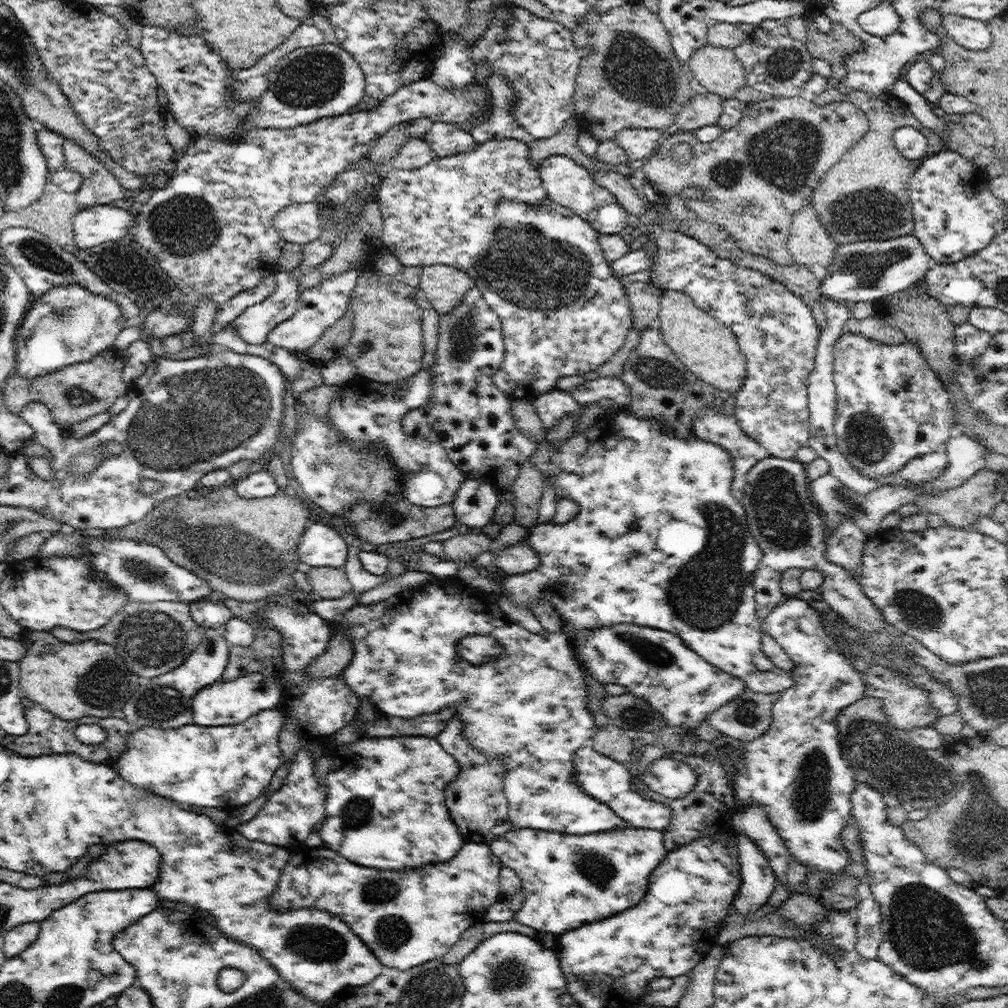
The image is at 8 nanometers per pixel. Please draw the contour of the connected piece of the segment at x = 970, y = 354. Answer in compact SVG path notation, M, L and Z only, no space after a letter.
M968 321L964 322L954 330L955 355L964 363L972 365L978 355L986 351L991 338L993 337L988 332L978 330Z

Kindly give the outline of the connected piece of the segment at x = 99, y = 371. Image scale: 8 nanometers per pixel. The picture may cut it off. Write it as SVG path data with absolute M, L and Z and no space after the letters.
M111 348L94 356L89 362L69 365L34 379L22 378L14 370L1 386L1 392L8 410L16 416L20 416L25 406L31 402L45 404L54 423L64 433L72 425L106 412L119 396L129 393L129 386L122 378L123 366L119 353Z

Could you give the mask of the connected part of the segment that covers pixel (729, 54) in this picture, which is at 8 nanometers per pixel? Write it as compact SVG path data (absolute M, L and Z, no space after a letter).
M705 44L694 51L690 57L689 67L693 78L707 91L720 95L724 99L735 98L736 93L746 86L746 71L742 61L738 60L733 49Z

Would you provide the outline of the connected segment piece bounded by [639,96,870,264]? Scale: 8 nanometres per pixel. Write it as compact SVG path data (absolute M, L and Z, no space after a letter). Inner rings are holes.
M760 96L758 100L748 103L736 126L730 127L730 130L724 131L712 142L700 142L693 131L666 135L663 142L657 146L657 152L639 165L645 176L661 188L660 194L666 198L669 195L670 198L678 198L678 194L681 194L686 186L703 188L712 201L685 198L684 204L692 215L717 224L722 230L731 234L742 250L770 258L778 264L792 264L792 256L786 248L786 240L794 213L811 202L814 188L824 178L828 168L840 162L844 154L865 136L869 126L866 113L852 102L840 102L838 124L836 124L834 112L830 112L830 108L826 108L826 105L818 106L810 97ZM678 142L686 142L692 146L694 152L692 161L678 163L672 159L672 146Z

